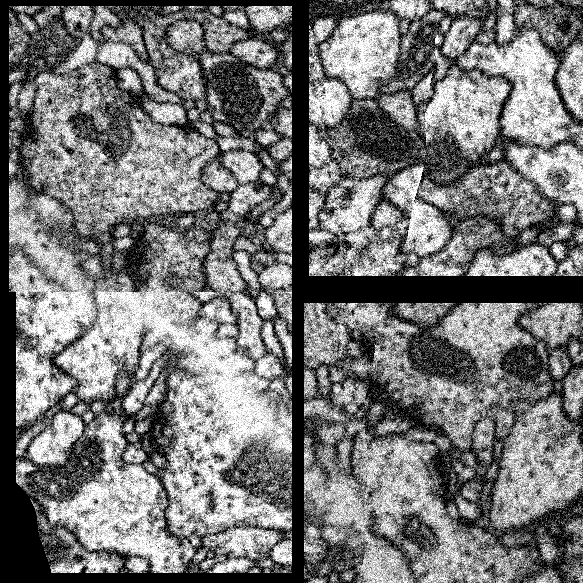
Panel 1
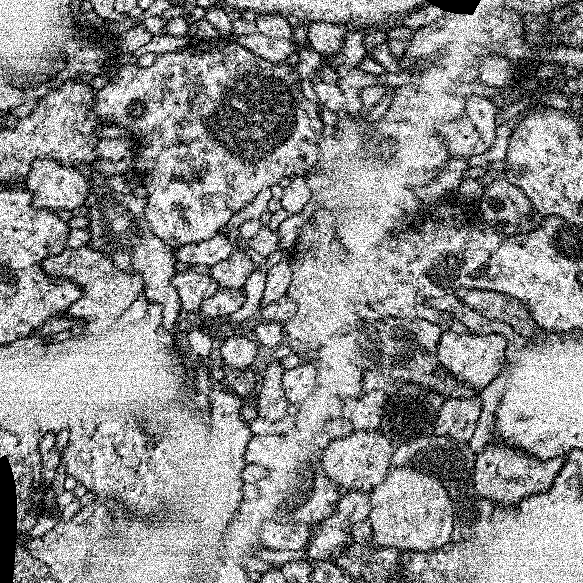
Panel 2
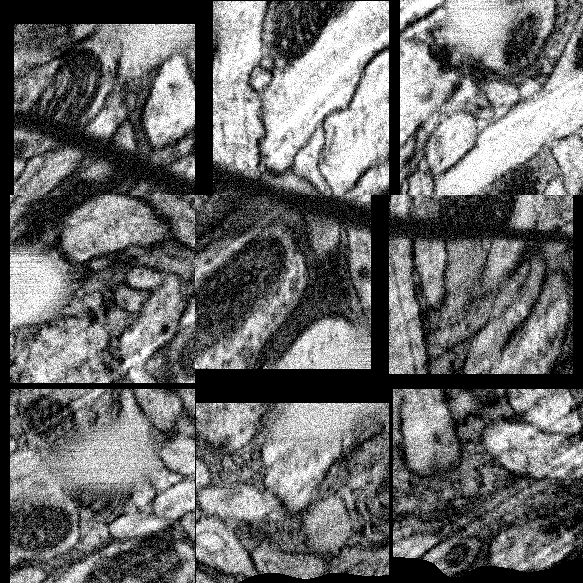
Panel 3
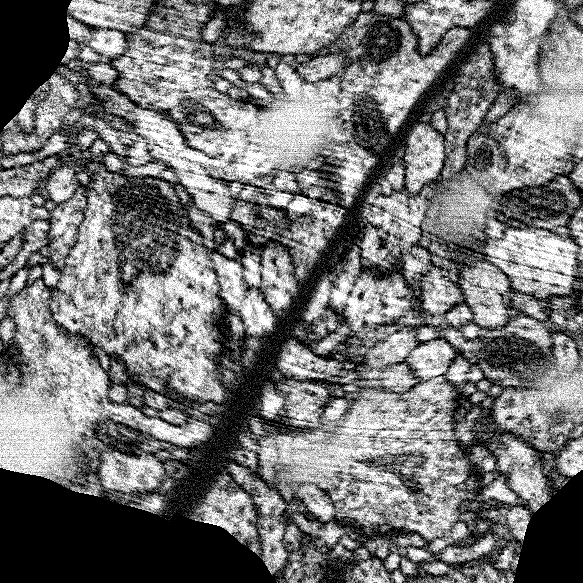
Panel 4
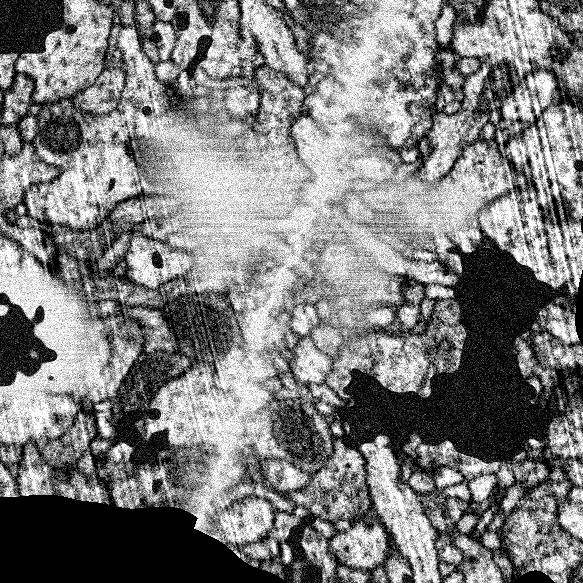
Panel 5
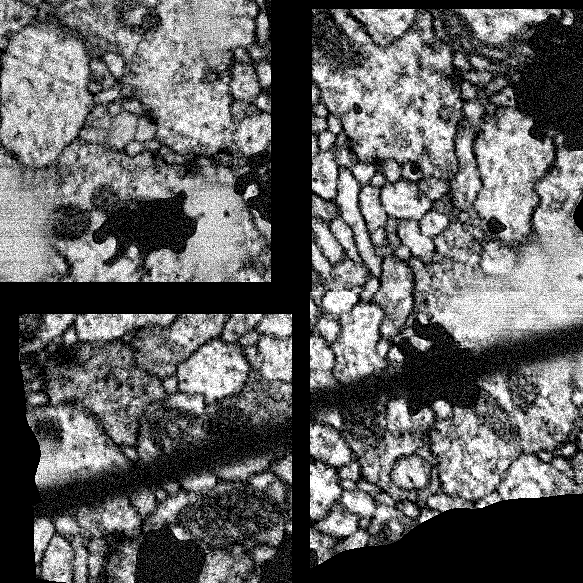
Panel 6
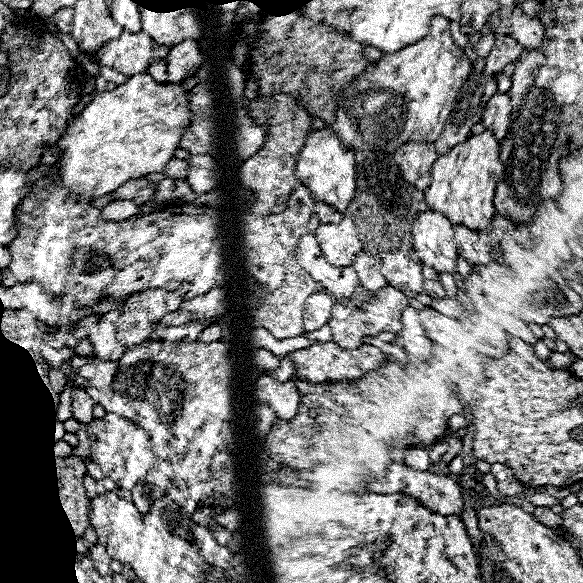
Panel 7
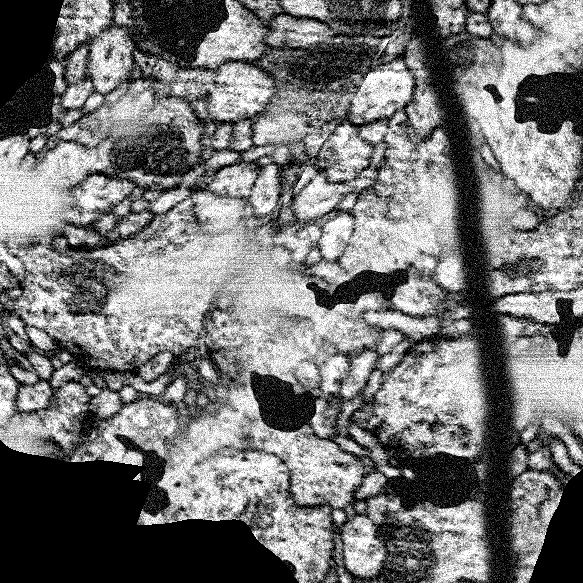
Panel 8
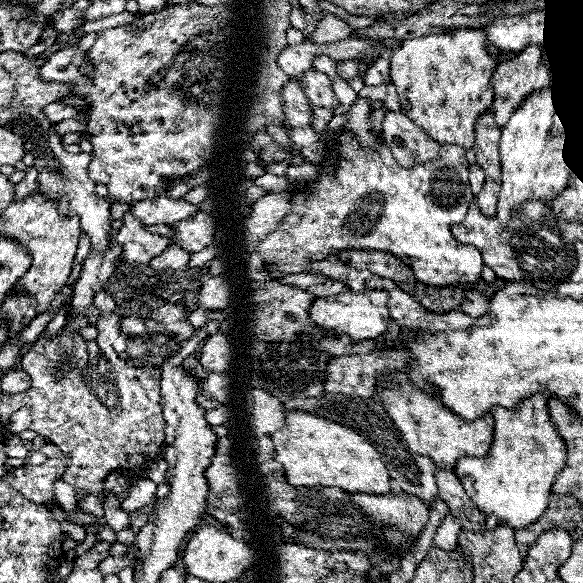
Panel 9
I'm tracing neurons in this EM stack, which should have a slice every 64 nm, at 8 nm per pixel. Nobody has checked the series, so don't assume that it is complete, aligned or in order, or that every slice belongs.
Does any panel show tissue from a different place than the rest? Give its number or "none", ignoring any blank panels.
3

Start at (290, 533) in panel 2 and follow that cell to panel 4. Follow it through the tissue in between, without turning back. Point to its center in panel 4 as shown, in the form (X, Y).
(565, 348)

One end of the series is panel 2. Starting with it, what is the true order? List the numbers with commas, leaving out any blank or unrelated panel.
2, 9, 5, 4, 1, 8, 7, 6

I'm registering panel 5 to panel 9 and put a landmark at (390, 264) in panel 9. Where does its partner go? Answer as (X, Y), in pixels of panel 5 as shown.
(127, 213)

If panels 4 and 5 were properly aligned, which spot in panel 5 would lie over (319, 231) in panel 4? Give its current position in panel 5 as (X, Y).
(265, 148)

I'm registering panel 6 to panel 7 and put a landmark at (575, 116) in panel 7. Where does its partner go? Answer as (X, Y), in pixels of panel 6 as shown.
(227, 563)

